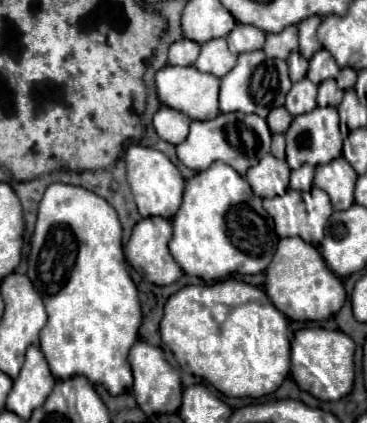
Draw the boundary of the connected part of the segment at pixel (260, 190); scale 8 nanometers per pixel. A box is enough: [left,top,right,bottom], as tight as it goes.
[247,155,289,197]

